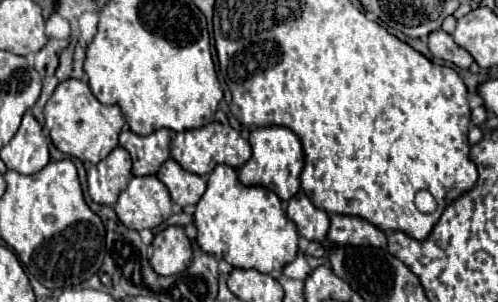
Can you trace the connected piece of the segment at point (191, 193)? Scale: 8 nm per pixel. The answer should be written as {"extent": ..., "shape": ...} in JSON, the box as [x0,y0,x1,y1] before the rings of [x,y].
{"extent":[156,159,206,205],"shape":[[[168,159],[156,173],[156,177],[168,187],[176,205],[196,205],[206,191],[206,181],[190,171],[184,171],[174,159]]]}

